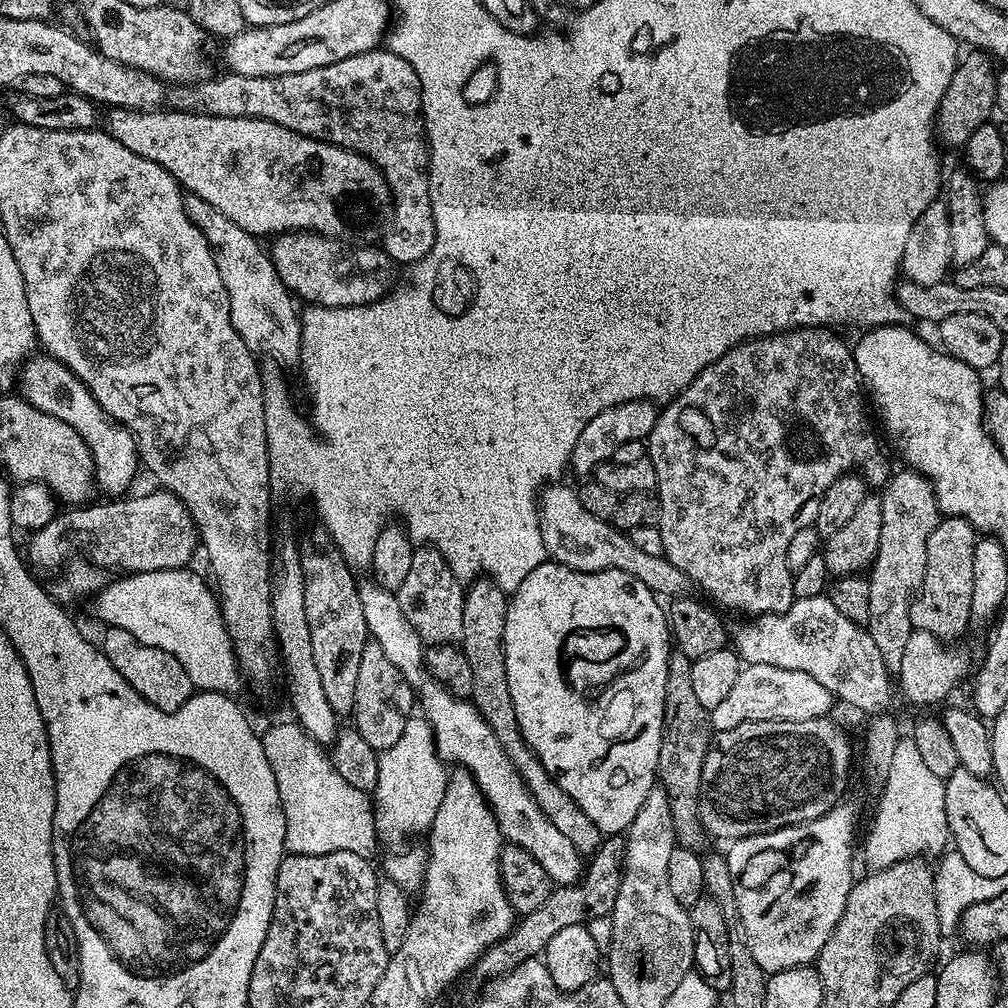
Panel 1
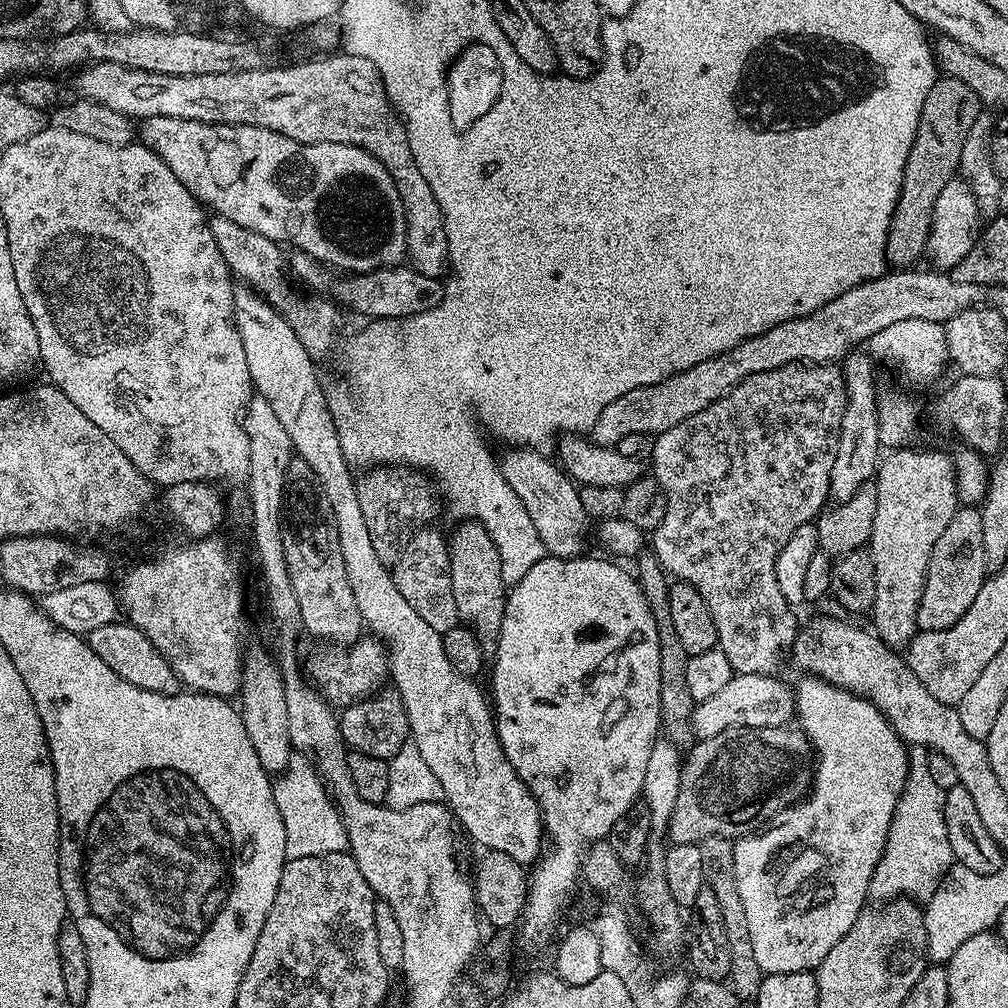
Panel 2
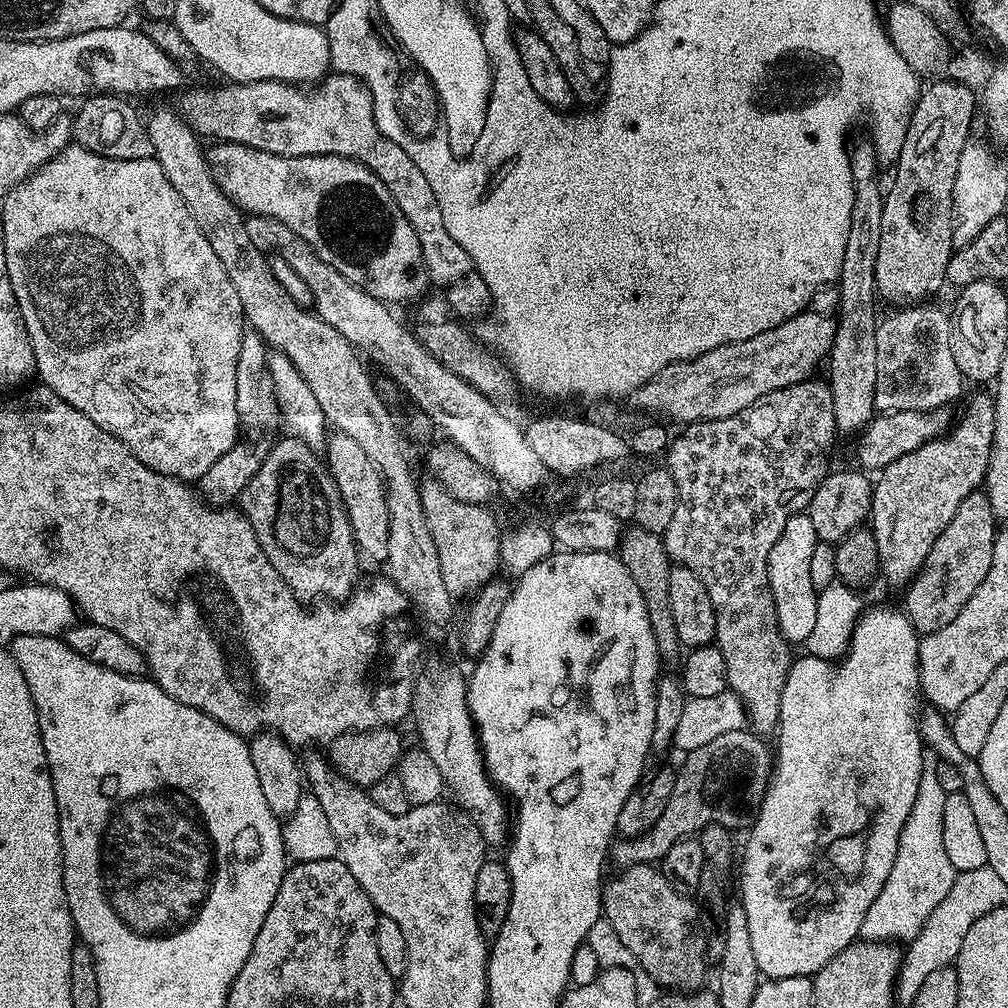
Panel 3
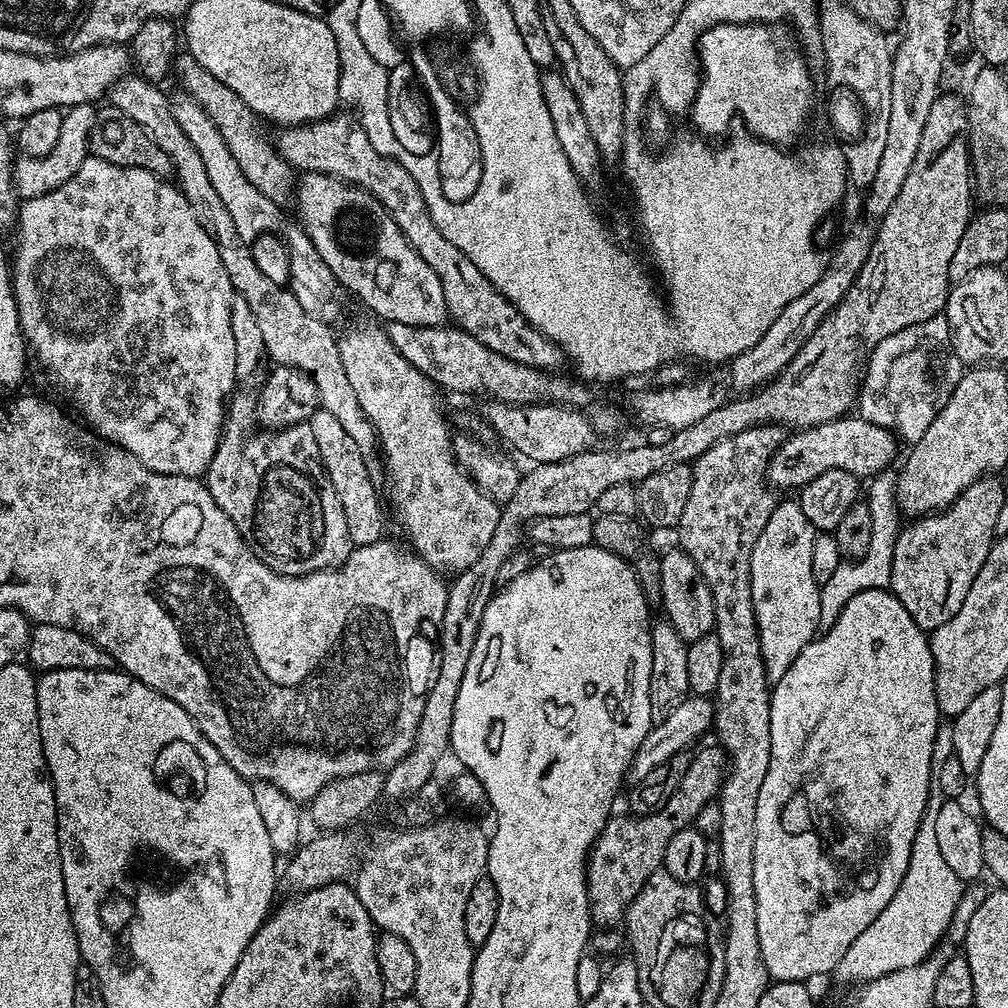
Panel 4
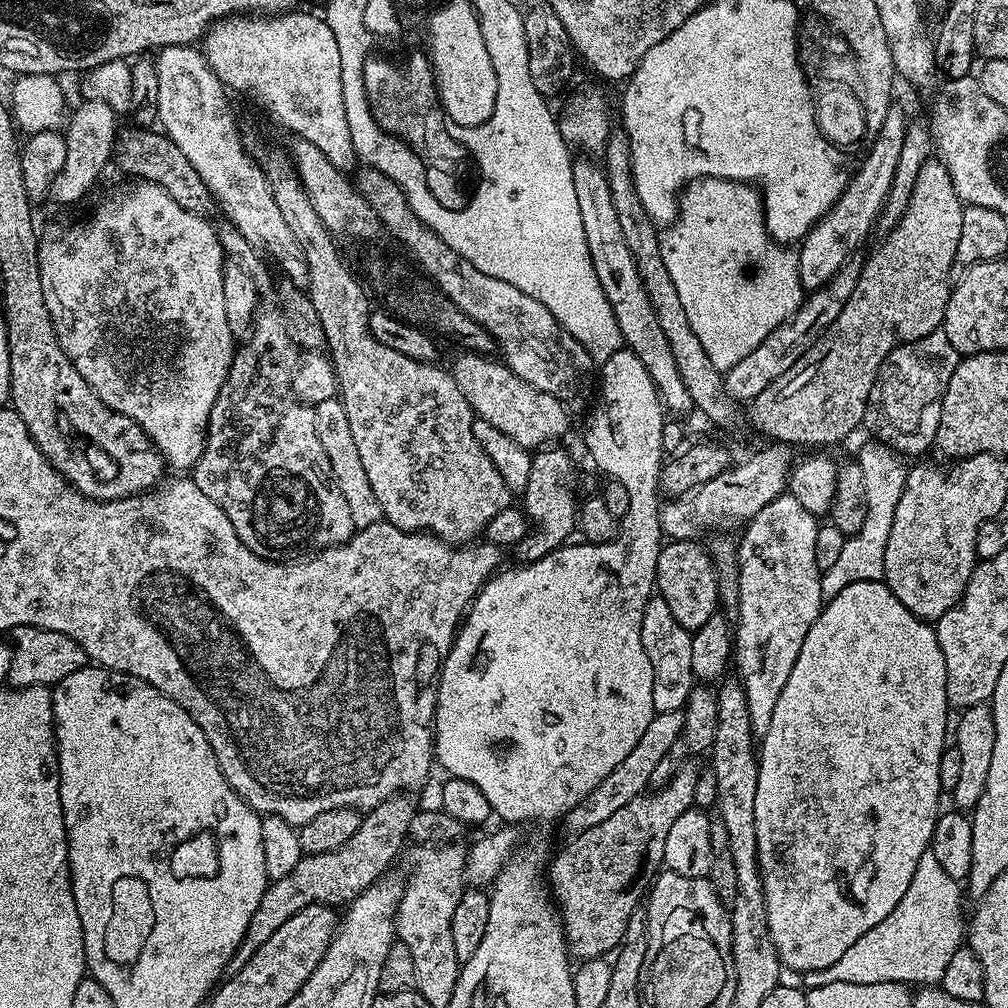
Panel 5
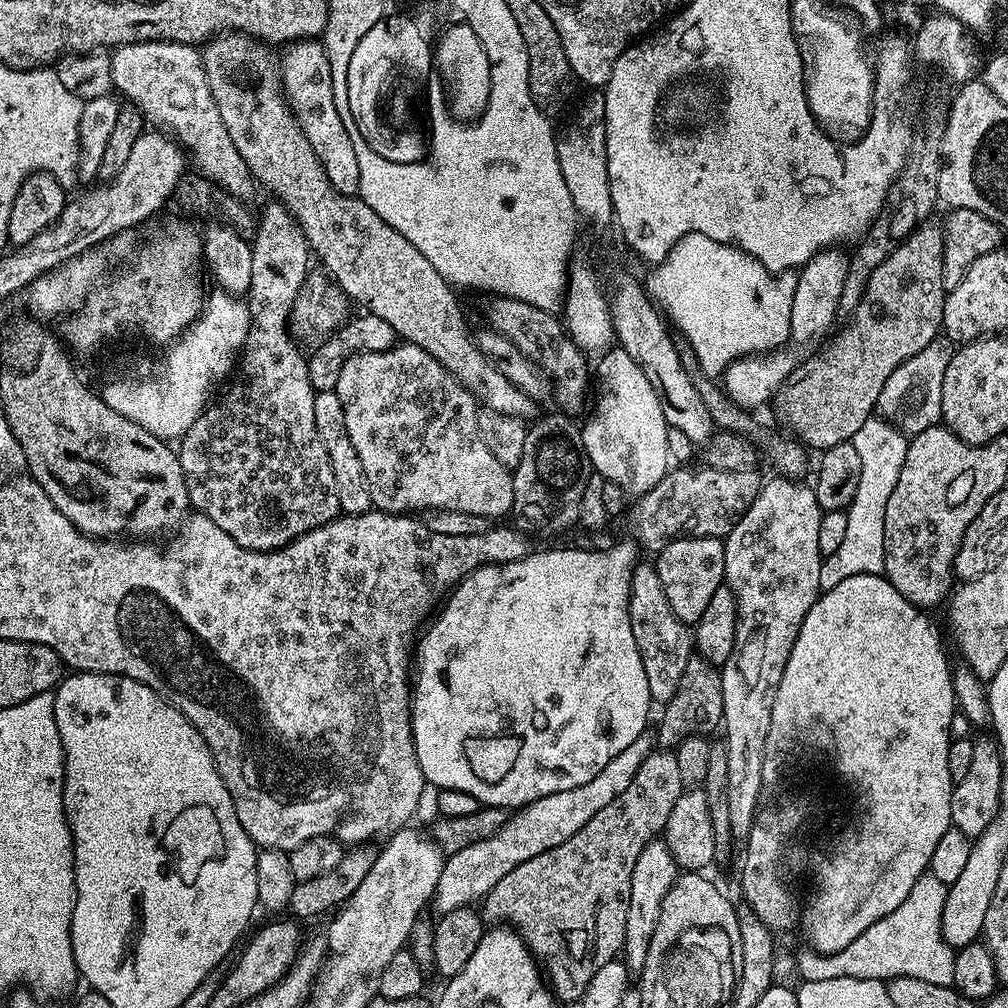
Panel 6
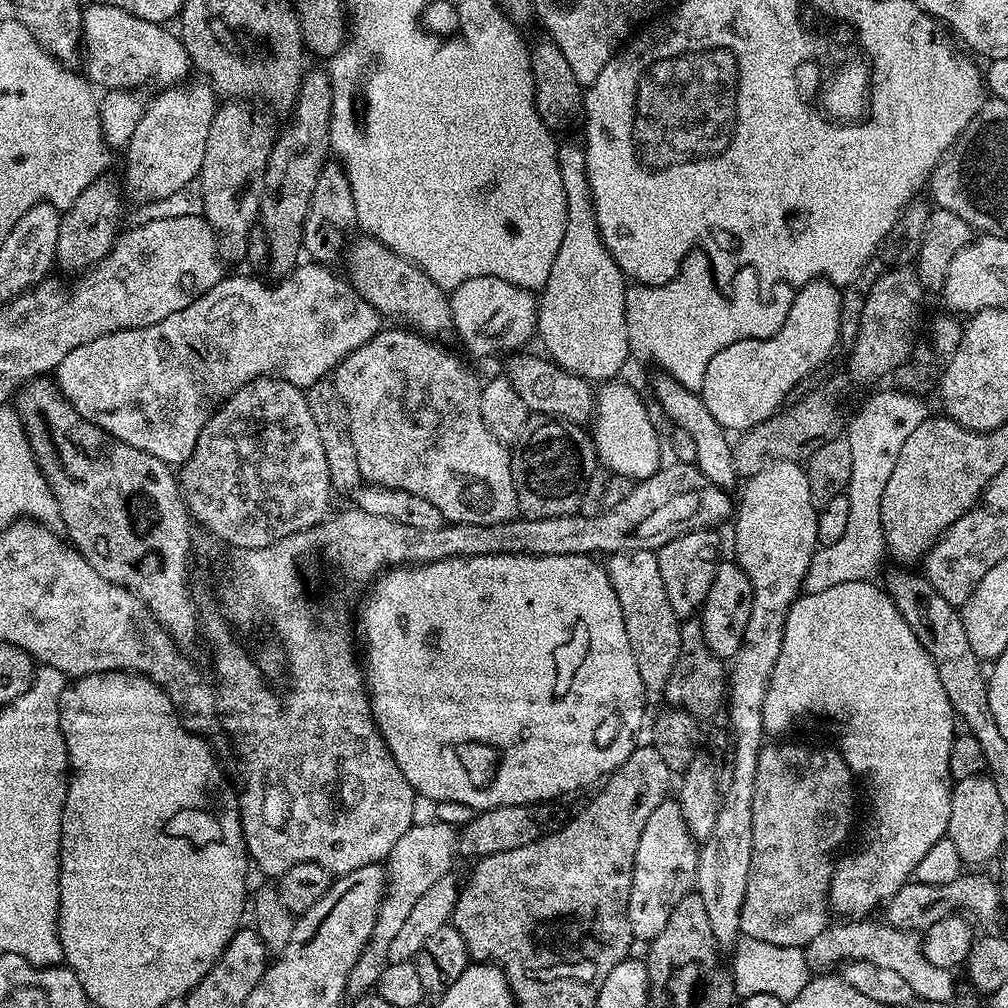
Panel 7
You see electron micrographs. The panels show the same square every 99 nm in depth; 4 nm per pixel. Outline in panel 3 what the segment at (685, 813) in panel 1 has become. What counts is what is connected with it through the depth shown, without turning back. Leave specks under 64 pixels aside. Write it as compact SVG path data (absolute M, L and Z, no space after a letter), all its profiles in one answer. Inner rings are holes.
M628 527L620 533L618 555L626 570L630 570L630 578L638 582L638 590L642 590L646 614L650 618L650 630L654 630L654 642L658 646L661 661L679 661L682 656L682 645L678 638L678 629L674 626L674 613L670 610L670 570L674 565L668 559L663 535L645 528Z

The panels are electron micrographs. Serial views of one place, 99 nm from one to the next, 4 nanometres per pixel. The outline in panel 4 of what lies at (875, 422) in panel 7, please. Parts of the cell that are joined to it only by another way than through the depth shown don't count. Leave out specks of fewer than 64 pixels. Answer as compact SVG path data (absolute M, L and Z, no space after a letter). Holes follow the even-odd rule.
M890 470L881 472L870 481L866 490L866 503L873 519L873 531L870 547L865 556L857 560L842 560L833 575L820 585L819 622L821 627L833 625L850 598L864 589L888 588L893 574L894 546L897 544L897 534L902 527L899 508L896 506L896 477Z

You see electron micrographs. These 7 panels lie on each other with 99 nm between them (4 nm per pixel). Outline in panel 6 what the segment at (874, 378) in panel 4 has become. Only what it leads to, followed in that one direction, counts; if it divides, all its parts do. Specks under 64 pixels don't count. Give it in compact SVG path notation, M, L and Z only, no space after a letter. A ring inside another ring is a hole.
M944 338L932 340L925 350L907 359L887 378L876 403L876 412L881 419L893 424L904 436L911 438L923 430L937 427L941 414L942 383L954 351L953 345Z

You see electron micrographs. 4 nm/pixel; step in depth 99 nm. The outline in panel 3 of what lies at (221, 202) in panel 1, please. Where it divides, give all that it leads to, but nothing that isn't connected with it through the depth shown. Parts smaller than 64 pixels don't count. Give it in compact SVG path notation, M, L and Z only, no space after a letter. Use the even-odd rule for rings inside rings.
M216 142L207 149L208 163L212 165L212 176L218 186L236 207L245 214L265 216L282 222L302 238L342 278L358 286L370 298L383 304L397 306L416 300L424 291L429 291L430 281L426 262L422 258L422 246L414 226L406 222L406 214L398 210L394 194L386 190L386 182L378 178L362 162L341 156L279 156L269 152L259 152L245 144Z

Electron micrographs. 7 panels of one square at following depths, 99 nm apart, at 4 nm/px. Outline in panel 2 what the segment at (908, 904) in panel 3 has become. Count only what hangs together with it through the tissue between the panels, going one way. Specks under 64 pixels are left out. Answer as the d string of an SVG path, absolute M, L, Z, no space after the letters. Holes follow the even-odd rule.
M908 748L908 777L894 806L884 853L870 878L868 900L873 905L897 898L927 902L954 863L944 817L945 789L934 783L928 753L926 748Z

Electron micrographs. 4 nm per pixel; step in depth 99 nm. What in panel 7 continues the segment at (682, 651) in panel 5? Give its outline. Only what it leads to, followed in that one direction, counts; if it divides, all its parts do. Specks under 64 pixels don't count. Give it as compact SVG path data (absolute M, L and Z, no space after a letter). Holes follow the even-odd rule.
M634 550L614 552L607 557L608 577L618 594L622 606L622 618L626 622L626 638L630 638L630 650L634 650L634 662L638 662L638 678L642 678L649 693L663 693L678 659L681 617L674 614L670 598L666 598L666 586L662 586L662 570L658 570L656 552Z

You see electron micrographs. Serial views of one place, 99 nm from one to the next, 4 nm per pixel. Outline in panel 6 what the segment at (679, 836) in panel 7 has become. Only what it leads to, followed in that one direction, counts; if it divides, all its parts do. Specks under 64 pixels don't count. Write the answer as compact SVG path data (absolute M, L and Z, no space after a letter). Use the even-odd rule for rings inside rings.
M663 839L651 840L638 856L634 864L634 874L630 876L630 906L626 906L626 934L622 959L629 973L639 974L646 966L646 954L650 954L650 938L658 927L658 914L662 914L662 900L670 894L678 869L672 851Z

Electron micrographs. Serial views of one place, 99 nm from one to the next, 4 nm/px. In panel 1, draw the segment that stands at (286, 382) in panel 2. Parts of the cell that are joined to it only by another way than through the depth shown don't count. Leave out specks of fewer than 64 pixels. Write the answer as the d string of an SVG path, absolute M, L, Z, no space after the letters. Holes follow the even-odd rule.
M191 194L185 195L184 209L194 222L194 226L198 226L198 230L202 230L202 234L210 246L214 266L218 266L218 275L222 277L222 286L226 286L226 294L230 302L230 322L234 326L234 330L238 330L242 342L253 354L259 354L261 357L263 357L262 355L269 356L270 359L277 360L280 364L295 365L300 358L300 312L298 307L296 308L297 301L294 299L293 293L289 292L287 286L278 278L276 267L272 264L272 257L266 251L265 245L263 248L260 245L263 243L257 237L242 230L242 226L230 222L230 218L226 218L226 214L218 214L218 210L214 210L214 206L210 206L210 202L202 202L202 198ZM365 579L359 585L362 615L366 618L369 637L386 653L386 658L398 666L402 678L406 678L413 693L418 697L418 708L428 725L432 728L436 752L448 766L459 766L470 773L480 785L492 812L500 827L500 835L509 844L517 844L526 850L542 866L542 870L553 885L563 886L575 884L580 879L586 864L582 854L554 827L554 822L538 810L538 802L526 790L518 770L506 758L506 750L502 750L502 742L494 738L494 730L482 718L471 699L456 696L443 684L432 679L424 669L424 653L426 645L420 635L406 622L406 614L402 614L402 606L396 601L396 593L388 592L378 586L375 580ZM421 708L421 709L420 709ZM456 764L456 765L452 765ZM581 860L581 861L580 861Z

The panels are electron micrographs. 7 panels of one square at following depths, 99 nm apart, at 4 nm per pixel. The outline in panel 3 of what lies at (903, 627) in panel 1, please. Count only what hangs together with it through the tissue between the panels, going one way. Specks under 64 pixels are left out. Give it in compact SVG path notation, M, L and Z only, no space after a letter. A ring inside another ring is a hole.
M984 392L972 396L964 408L964 417L957 419L939 440L931 440L910 454L902 454L890 466L879 469L872 485L872 511L870 513L870 530L874 534L874 542L878 542L878 558L880 559L879 575L892 586L907 587L911 580L920 573L926 562L926 554L930 554L930 546L950 526L950 518L962 506L962 501L972 492L977 491L984 483L984 475L990 462L990 446L994 442L994 410L995 399Z

